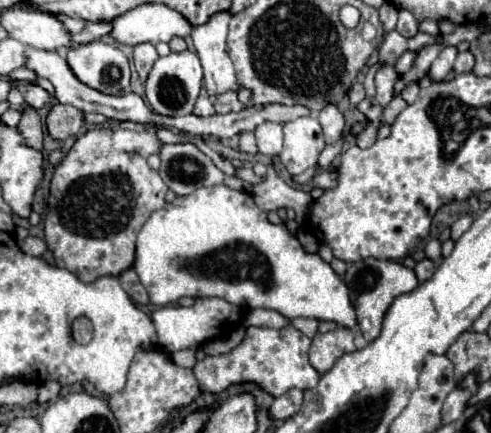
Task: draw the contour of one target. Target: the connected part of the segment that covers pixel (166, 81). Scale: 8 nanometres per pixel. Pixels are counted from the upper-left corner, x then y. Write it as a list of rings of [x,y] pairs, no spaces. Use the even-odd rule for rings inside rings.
[[[186,49],[180,53],[170,53],[158,57],[148,79],[146,79],[146,97],[152,109],[160,115],[188,115],[194,109],[198,93],[202,89],[202,65],[194,51]]]

